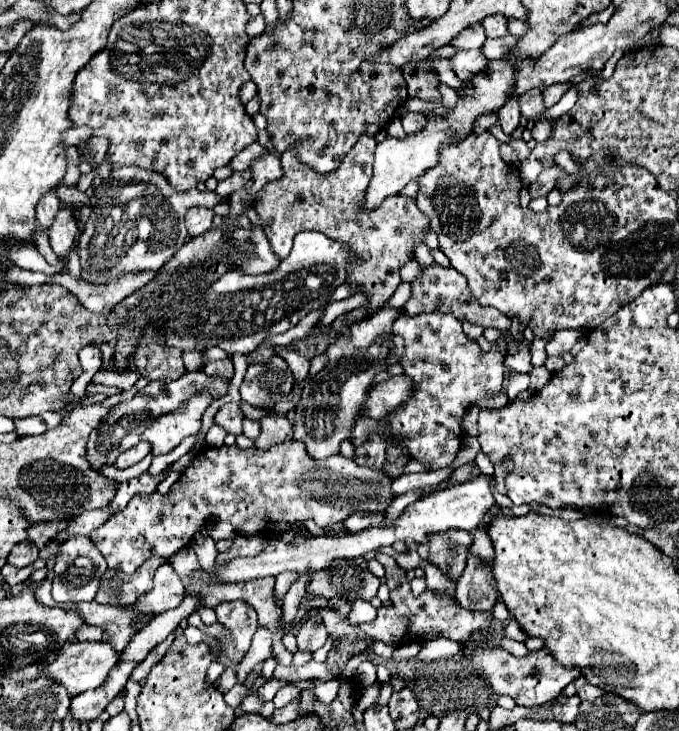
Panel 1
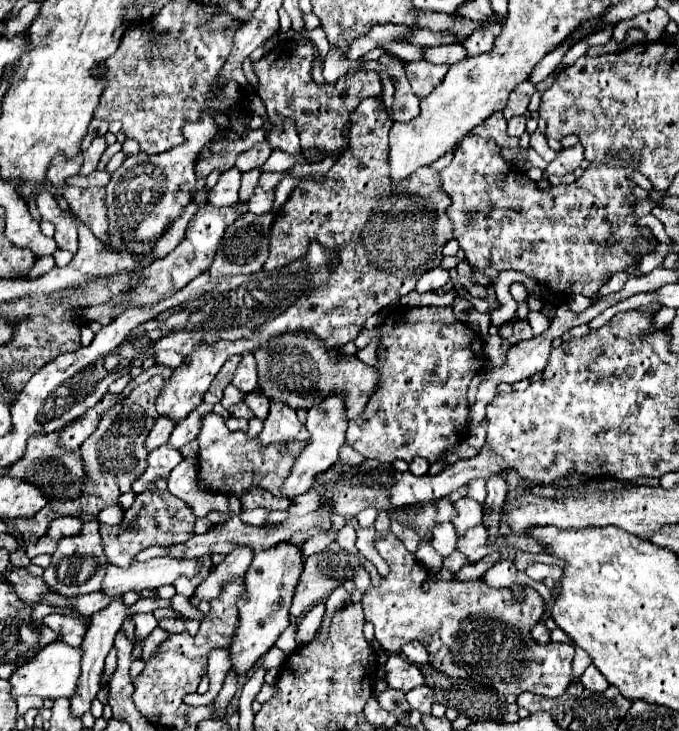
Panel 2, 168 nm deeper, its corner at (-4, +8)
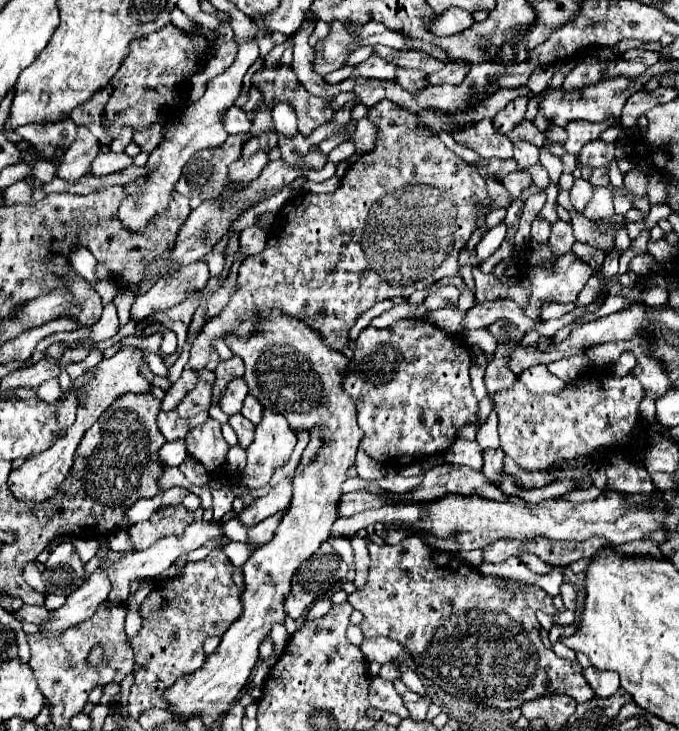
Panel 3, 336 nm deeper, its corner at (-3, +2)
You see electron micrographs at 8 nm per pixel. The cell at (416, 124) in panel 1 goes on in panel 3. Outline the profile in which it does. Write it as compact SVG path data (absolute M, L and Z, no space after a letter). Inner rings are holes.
M371 54L365 62L355 66L355 76L365 76L365 78L383 78L387 82L395 80L395 64L379 58L377 54Z

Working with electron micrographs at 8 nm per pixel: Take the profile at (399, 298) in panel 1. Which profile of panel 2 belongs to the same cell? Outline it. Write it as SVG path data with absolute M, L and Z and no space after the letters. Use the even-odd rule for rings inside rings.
M442 268L428 270L426 274L420 276L420 282L416 282L416 292L434 292L442 288L448 280L450 280L448 270L442 270Z

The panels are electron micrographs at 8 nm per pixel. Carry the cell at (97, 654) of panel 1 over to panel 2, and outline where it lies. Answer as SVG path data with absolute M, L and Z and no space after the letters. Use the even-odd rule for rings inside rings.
M52 642L46 648L42 648L28 664L20 666L10 678L12 694L36 694L40 698L72 698L78 690L80 680L80 664L82 664L82 648L74 648L64 642Z

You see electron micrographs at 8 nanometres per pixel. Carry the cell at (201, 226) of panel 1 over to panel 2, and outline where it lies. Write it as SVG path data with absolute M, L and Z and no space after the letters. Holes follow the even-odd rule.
M230 168L220 176L218 184L208 192L208 204L216 208L232 206L234 202L238 202L238 188L240 188L240 172L236 168Z

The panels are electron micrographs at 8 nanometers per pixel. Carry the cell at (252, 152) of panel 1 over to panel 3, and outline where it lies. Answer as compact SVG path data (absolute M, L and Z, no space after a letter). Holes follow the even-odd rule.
M249 134L229 136L221 146L207 148L191 156L185 164L175 190L183 196L199 196L201 200L217 198L227 186L227 168L241 156L241 146L249 140Z

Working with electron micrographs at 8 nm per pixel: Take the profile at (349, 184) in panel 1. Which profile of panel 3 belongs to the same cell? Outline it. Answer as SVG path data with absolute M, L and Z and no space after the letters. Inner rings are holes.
M389 100L379 102L369 108L371 122L379 124L377 146L373 152L363 154L349 172L343 176L341 186L333 194L311 194L301 192L303 196L293 196L277 212L275 224L267 234L267 246L261 254L245 258L239 270L241 288L231 296L229 304L205 324L203 332L195 338L189 362L181 378L169 388L161 402L161 410L175 408L179 400L195 386L201 370L207 366L209 352L213 350L211 338L221 336L223 332L239 332L245 336L251 330L251 324L243 324L243 312L247 308L279 308L289 316L295 316L319 332L331 350L341 350L347 346L349 328L355 320L377 302L391 298L395 286L415 286L423 290L429 286L435 276L435 282L445 276L455 276L459 272L459 252L477 230L477 210L485 214L491 208L491 196L487 184L479 170L453 154L435 134L427 128L417 114L411 114L405 108L395 106ZM411 222L417 222L417 236L411 242Z

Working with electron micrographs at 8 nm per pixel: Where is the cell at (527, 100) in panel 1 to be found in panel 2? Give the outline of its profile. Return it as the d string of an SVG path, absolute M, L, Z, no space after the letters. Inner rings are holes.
M530 80L520 82L520 86L516 86L516 90L512 90L510 98L508 98L508 106L504 108L504 118L510 120L512 116L522 116L528 110L528 102L532 98L532 94L536 92L536 86Z

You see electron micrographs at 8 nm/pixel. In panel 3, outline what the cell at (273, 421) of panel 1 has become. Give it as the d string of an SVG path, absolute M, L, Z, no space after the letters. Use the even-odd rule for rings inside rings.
M265 410L263 420L255 426L255 440L247 448L247 466L243 480L249 488L263 488L273 472L287 464L297 444L295 432L287 428L283 416Z

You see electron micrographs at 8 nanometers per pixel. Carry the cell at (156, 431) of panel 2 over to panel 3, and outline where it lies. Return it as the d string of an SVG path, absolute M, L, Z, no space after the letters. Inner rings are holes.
M203 370L195 388L177 404L177 408L159 412L159 430L165 440L177 440L187 436L187 432L209 418L211 408L211 390L215 382L215 372Z

